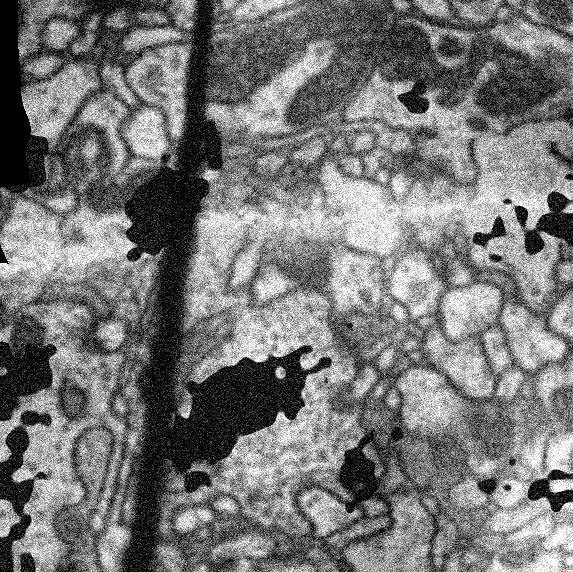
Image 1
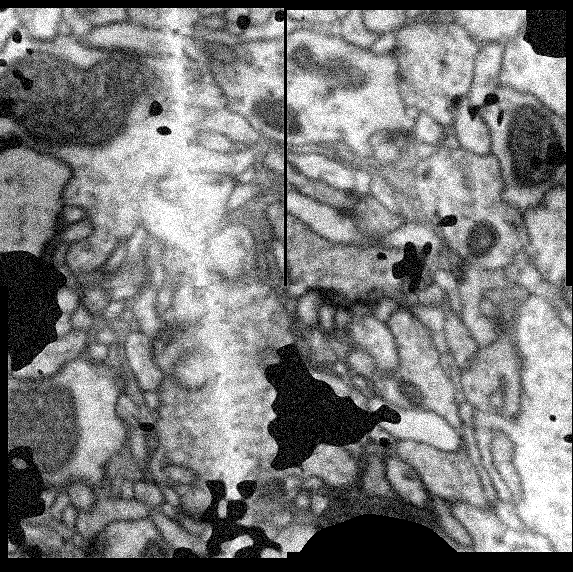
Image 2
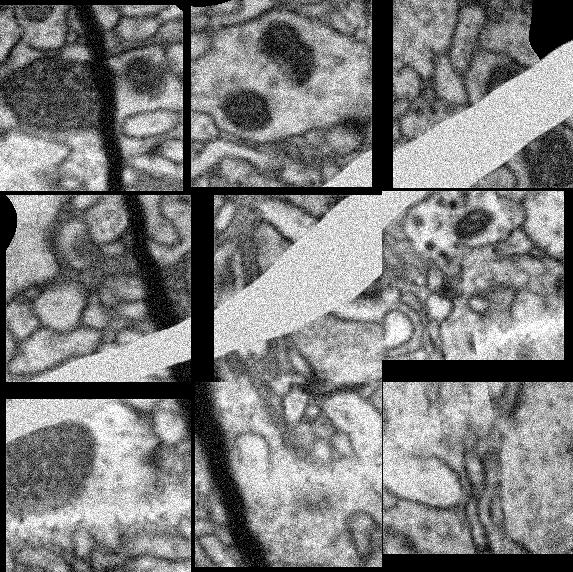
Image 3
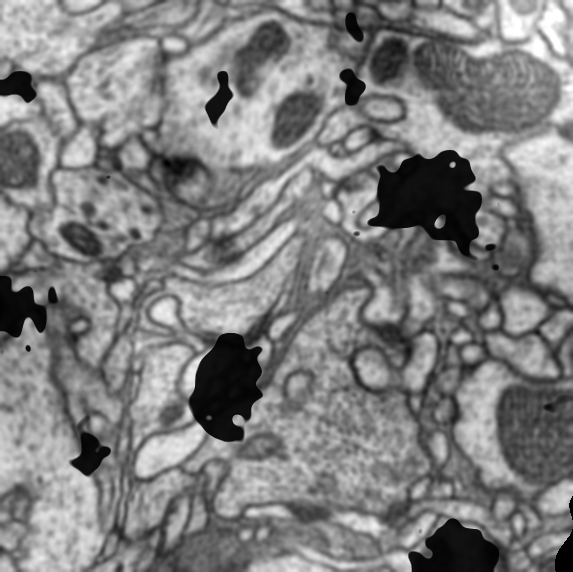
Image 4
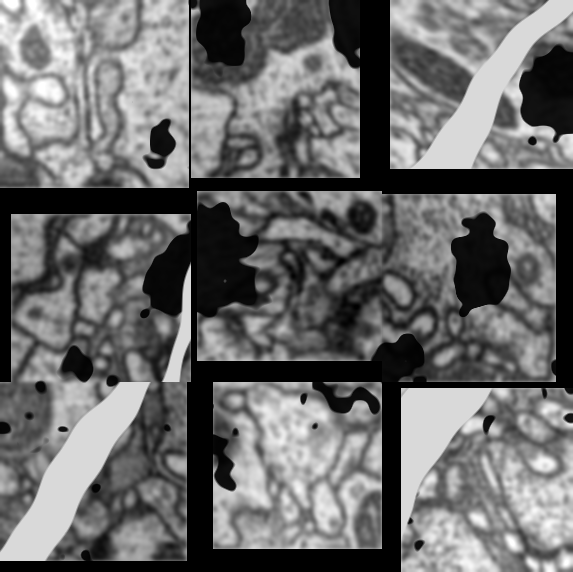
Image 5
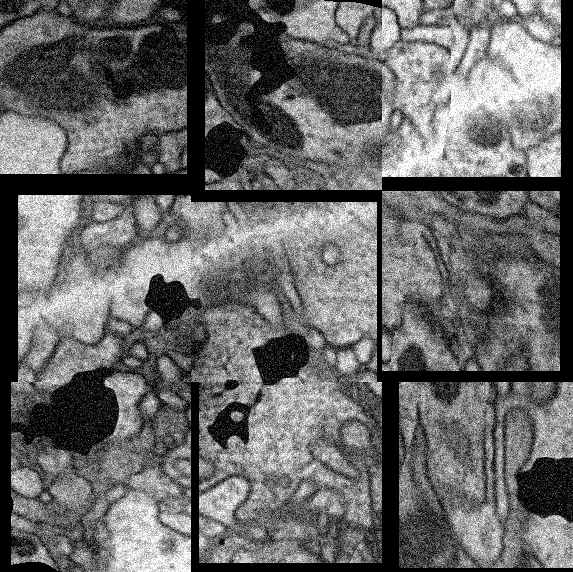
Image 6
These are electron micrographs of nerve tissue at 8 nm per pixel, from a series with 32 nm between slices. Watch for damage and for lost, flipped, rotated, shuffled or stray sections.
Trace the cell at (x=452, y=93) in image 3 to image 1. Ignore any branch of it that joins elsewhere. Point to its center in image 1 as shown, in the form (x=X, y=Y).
(x=145, y=136)

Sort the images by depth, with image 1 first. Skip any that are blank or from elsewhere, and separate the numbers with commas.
1, 6, 5, 2, 4, 3

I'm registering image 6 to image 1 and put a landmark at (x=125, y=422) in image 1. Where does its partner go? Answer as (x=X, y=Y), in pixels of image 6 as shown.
(x=497, y=396)

